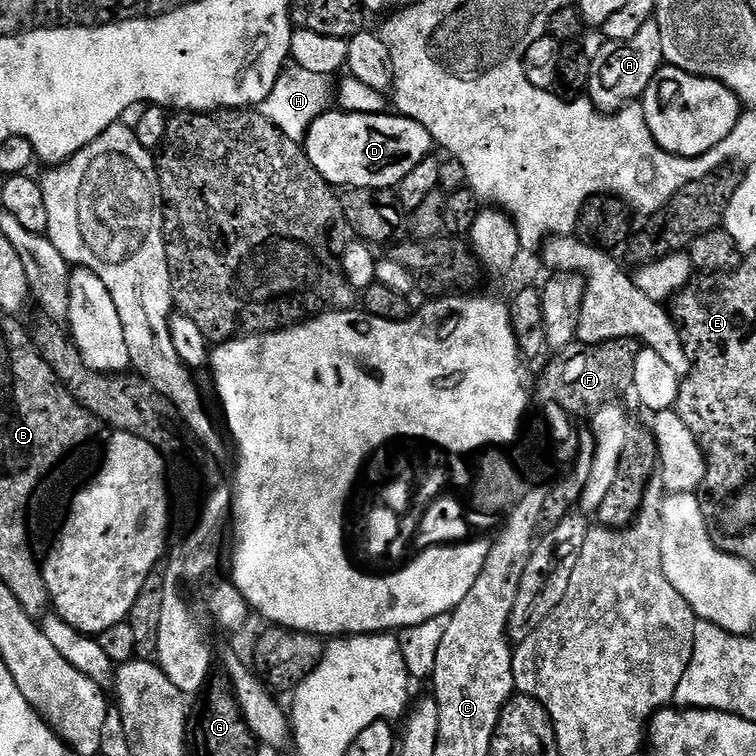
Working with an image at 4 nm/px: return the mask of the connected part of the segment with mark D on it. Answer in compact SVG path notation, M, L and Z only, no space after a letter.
M327 110L309 126L302 150L314 170L330 186L395 189L427 156L433 155L432 136L417 120L399 114L358 114Z

